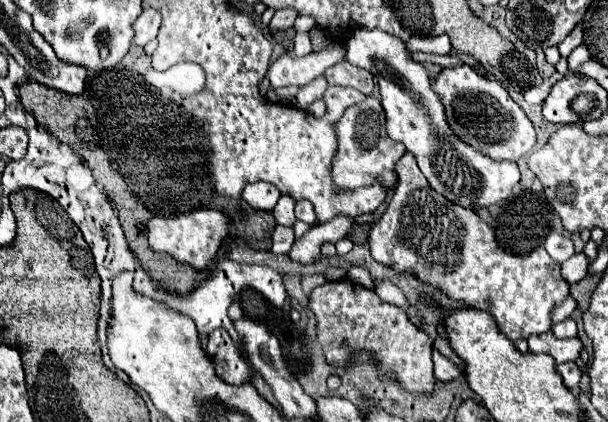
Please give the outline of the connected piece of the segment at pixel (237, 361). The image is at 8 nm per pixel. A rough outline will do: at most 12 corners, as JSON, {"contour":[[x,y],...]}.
{"contour":[[213,331],[205,351],[231,385],[249,381],[247,361],[227,331]]}

